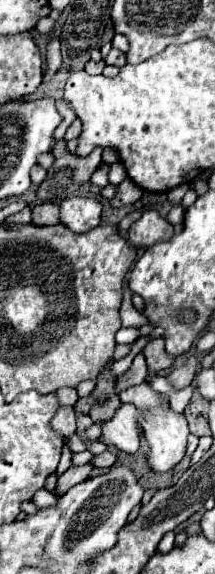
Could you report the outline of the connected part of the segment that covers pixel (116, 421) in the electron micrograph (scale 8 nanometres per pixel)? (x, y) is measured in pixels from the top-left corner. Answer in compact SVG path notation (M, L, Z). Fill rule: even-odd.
M120 404L120 408L114 412L110 420L100 422L102 428L100 442L106 446L114 446L126 454L134 454L142 438L142 426L140 426L142 416L144 412L140 412L136 406Z

